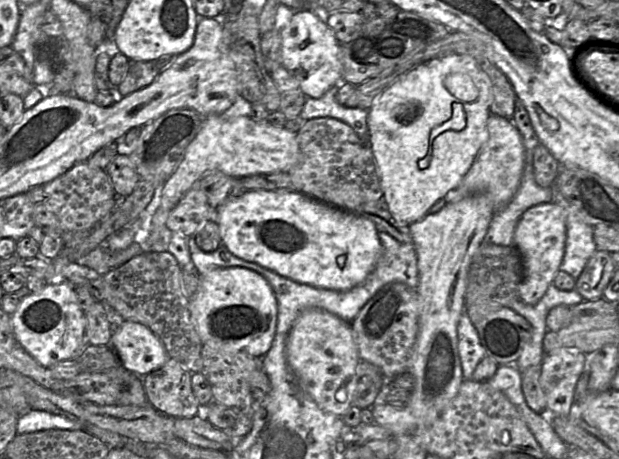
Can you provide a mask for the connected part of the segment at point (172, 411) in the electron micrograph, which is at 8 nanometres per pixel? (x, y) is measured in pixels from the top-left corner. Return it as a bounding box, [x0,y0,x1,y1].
[143,358,201,418]

